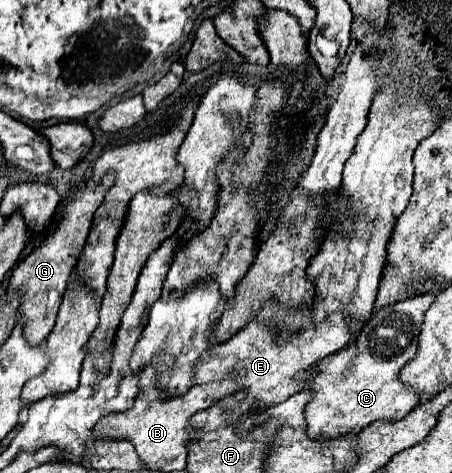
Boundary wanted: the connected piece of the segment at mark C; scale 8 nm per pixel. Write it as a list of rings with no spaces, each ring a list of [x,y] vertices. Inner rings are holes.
[[[426,292],[420,296],[408,298],[404,302],[396,302],[396,306],[392,306],[388,310],[380,310],[380,314],[374,314],[372,320],[368,320],[368,324],[360,330],[358,338],[352,344],[348,344],[340,352],[328,356],[320,364],[320,370],[316,370],[316,374],[310,374],[312,380],[308,382],[308,386],[304,386],[308,390],[312,390],[312,402],[304,410],[306,422],[308,422],[308,436],[336,438],[336,436],[344,436],[350,432],[356,434],[372,420],[404,418],[404,414],[408,414],[410,410],[414,410],[418,406],[420,396],[412,386],[408,386],[400,380],[400,370],[416,356],[420,324],[424,320],[426,310],[434,302],[434,298],[436,298],[436,294]]]

